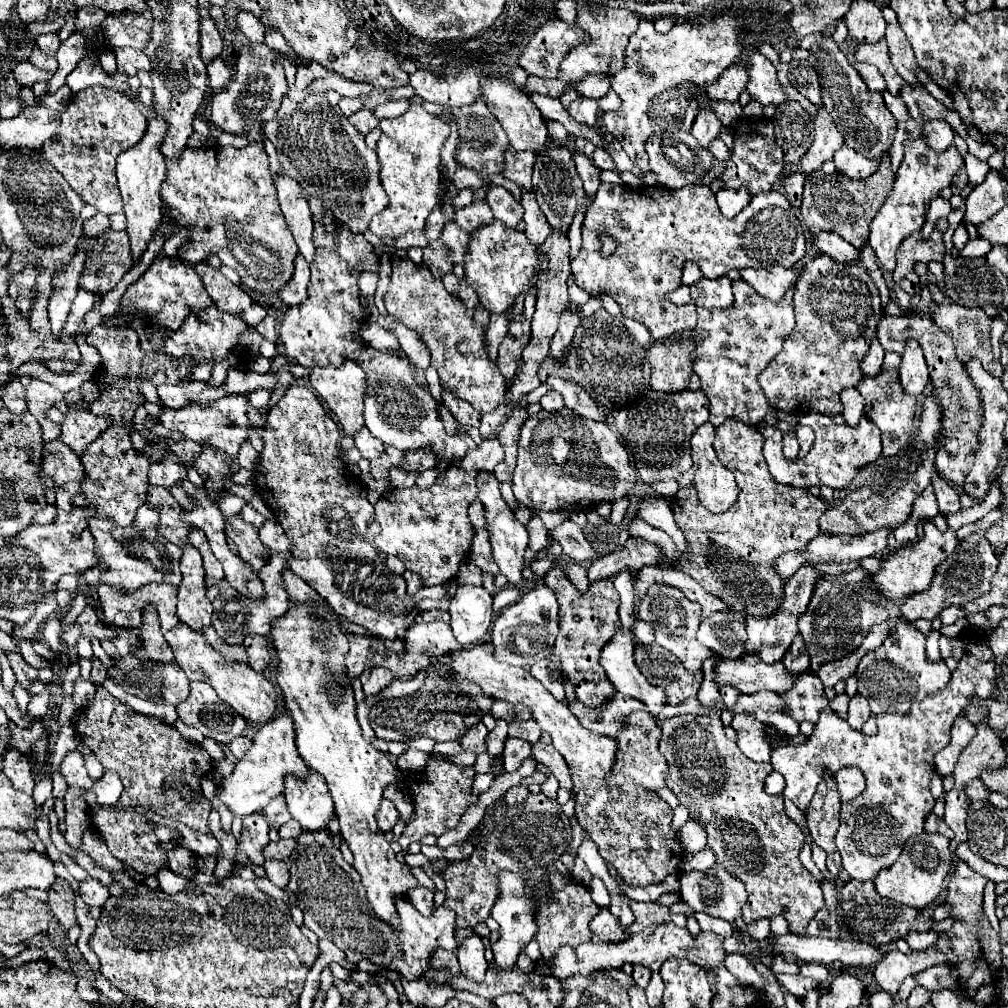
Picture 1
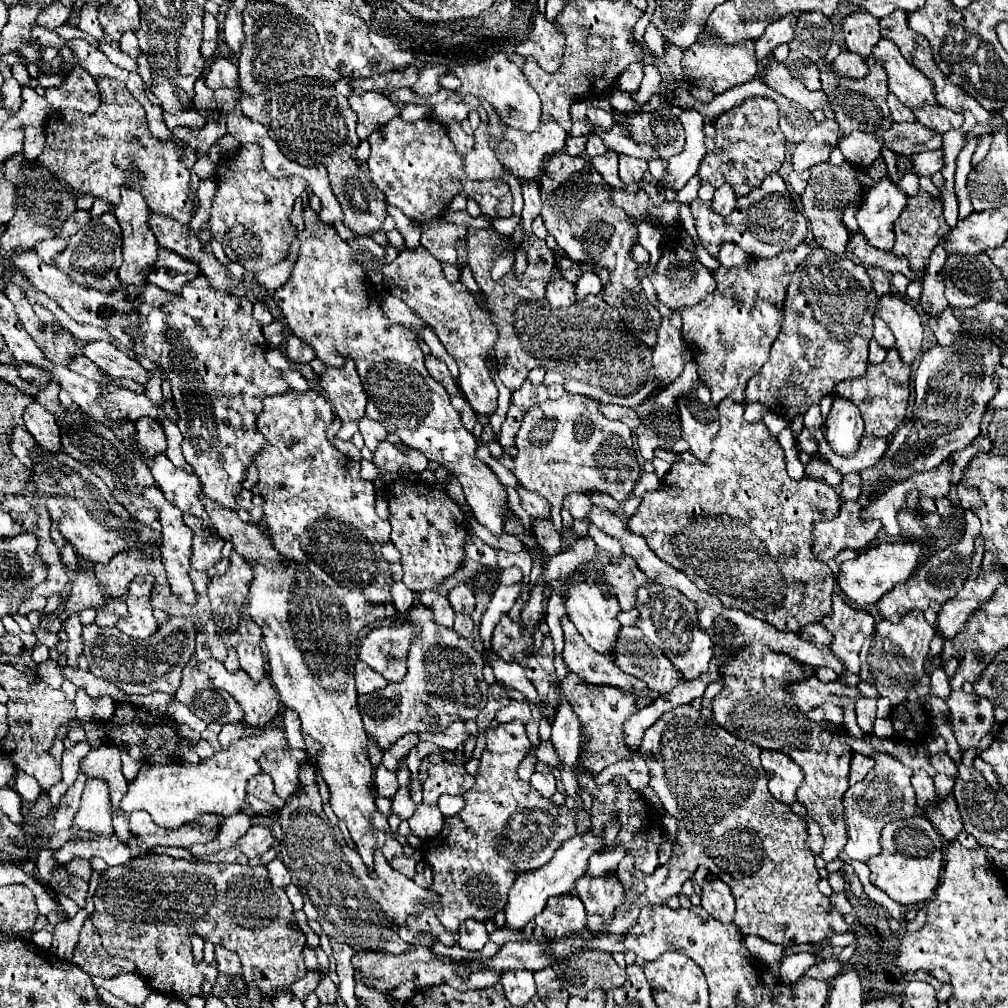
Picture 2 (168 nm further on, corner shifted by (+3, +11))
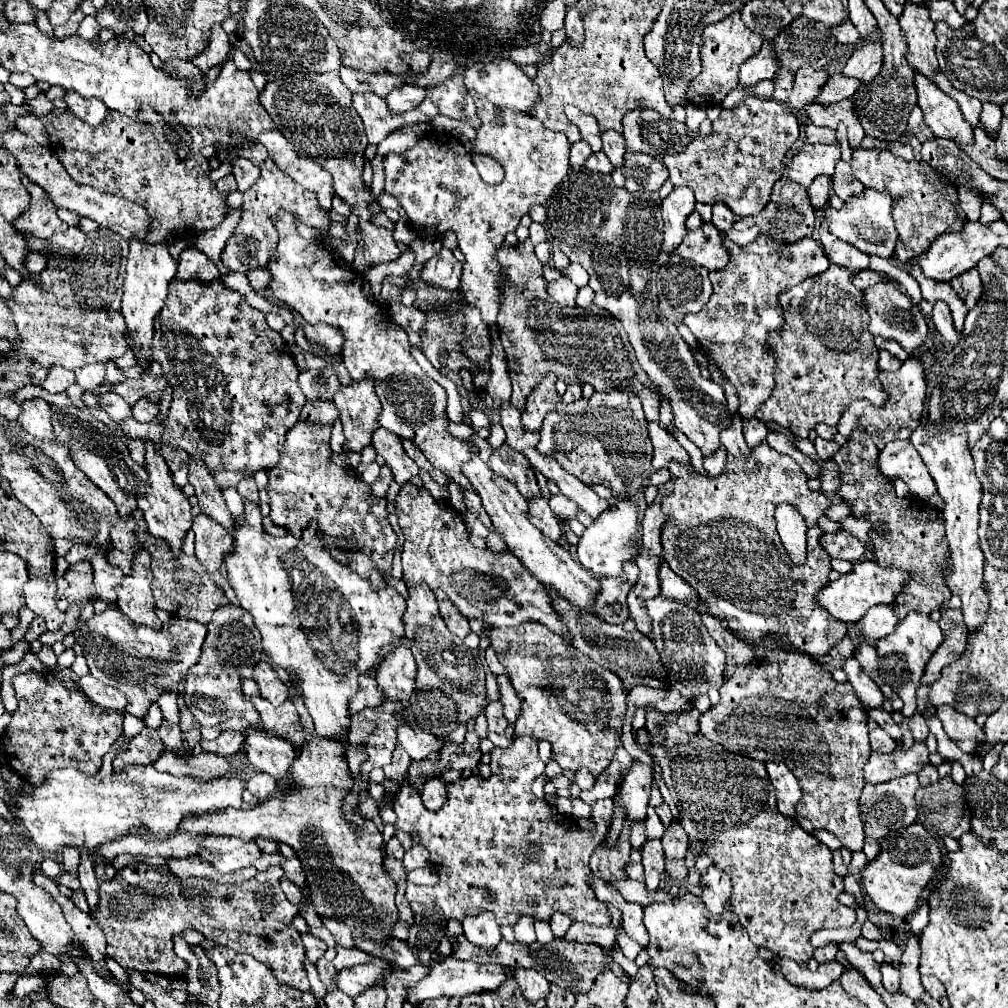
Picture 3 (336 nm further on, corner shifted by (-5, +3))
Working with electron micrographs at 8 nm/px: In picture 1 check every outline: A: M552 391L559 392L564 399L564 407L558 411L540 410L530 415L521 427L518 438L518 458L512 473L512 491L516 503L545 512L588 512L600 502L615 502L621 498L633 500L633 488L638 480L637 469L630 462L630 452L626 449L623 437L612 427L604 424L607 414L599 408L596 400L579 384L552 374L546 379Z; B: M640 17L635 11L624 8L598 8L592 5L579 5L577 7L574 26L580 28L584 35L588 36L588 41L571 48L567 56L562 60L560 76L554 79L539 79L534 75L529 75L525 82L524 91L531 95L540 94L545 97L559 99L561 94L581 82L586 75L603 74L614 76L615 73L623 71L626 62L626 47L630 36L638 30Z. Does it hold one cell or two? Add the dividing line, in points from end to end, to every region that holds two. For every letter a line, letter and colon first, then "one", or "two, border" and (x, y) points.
A: two, border (564, 407), (570, 407), (583, 417), (602, 423)
B: one

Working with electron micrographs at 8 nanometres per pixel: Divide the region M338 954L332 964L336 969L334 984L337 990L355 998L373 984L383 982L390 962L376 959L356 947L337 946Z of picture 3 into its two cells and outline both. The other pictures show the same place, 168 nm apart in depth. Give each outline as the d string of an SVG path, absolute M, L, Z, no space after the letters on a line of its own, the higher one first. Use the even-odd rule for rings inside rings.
M337 946L337 952L338 954L332 961L336 972L341 971L342 968L366 965L375 959L370 953L366 953L366 951L362 951L362 949L357 949L356 947Z
M375 958L366 965L342 968L336 973L334 984L337 990L355 998L364 990L371 988L373 984L383 982L383 977L386 976L389 968L391 968L390 962Z

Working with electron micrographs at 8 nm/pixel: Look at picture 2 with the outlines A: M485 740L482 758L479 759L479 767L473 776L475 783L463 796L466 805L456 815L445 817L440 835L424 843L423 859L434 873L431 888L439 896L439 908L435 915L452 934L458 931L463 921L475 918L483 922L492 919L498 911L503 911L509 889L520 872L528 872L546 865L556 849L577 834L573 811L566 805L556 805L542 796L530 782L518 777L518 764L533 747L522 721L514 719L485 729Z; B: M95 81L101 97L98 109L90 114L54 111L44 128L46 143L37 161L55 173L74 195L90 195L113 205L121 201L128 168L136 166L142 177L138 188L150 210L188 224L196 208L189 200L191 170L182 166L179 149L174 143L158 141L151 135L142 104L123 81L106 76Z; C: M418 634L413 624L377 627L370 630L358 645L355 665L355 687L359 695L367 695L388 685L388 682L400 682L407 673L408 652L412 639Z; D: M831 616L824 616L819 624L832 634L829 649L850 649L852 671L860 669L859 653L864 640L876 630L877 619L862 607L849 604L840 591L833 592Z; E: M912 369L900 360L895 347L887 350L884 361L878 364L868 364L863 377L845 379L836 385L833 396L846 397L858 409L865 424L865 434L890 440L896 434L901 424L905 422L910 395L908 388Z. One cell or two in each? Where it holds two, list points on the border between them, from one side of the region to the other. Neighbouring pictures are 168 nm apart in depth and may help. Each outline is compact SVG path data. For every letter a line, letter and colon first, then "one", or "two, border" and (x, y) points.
A: one
B: one
C: two, border (358, 660), (367, 663), (388, 681)
D: one
E: one

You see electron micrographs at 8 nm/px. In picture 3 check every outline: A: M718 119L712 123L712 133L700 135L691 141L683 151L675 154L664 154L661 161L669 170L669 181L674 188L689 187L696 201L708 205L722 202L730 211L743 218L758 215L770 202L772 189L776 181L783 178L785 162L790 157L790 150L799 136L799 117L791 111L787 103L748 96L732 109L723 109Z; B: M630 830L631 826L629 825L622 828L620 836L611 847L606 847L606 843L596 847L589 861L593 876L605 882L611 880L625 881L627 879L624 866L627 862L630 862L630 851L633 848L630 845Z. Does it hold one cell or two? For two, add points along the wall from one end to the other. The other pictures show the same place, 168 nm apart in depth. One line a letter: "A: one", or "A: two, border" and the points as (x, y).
A: one
B: one

